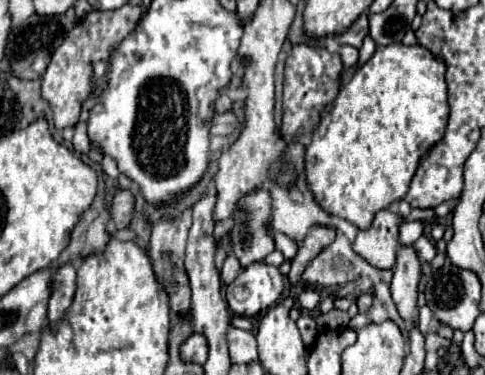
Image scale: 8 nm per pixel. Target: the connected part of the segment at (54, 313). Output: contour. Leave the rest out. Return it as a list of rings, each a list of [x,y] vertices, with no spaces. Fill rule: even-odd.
[[[71,263],[57,267],[57,289],[53,291],[53,299],[49,299],[49,321],[57,321],[65,315],[65,309],[71,305],[75,295],[75,267]]]

